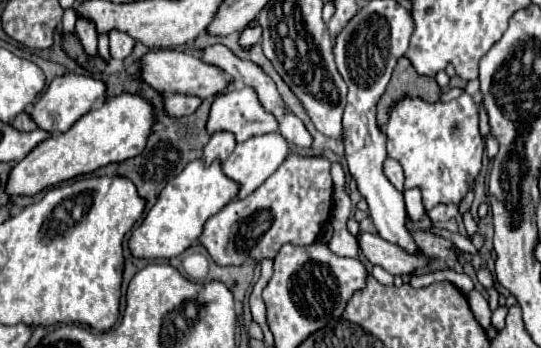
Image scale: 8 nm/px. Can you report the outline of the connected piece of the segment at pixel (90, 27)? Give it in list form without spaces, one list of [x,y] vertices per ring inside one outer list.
[[[78,17],[76,19],[76,35],[80,37],[84,49],[88,55],[96,55],[96,37],[98,37],[98,31],[96,31],[96,25],[94,21],[90,19],[84,19],[84,17]]]

